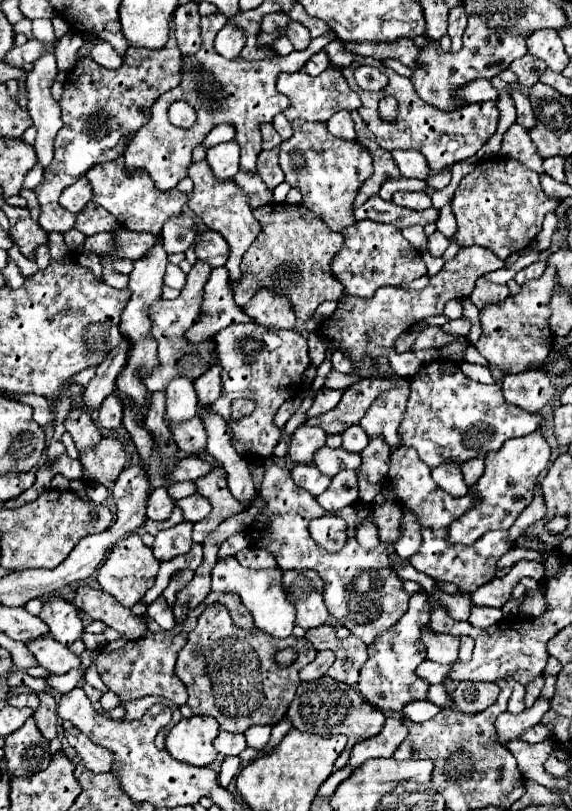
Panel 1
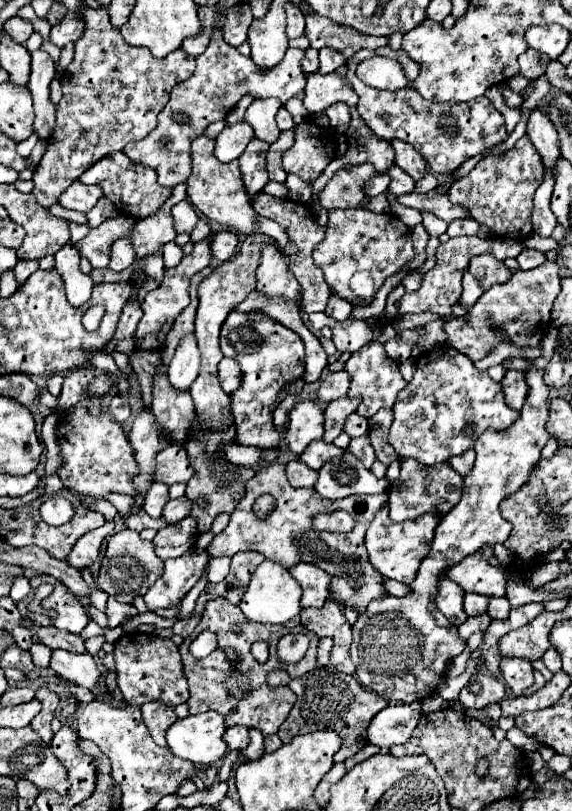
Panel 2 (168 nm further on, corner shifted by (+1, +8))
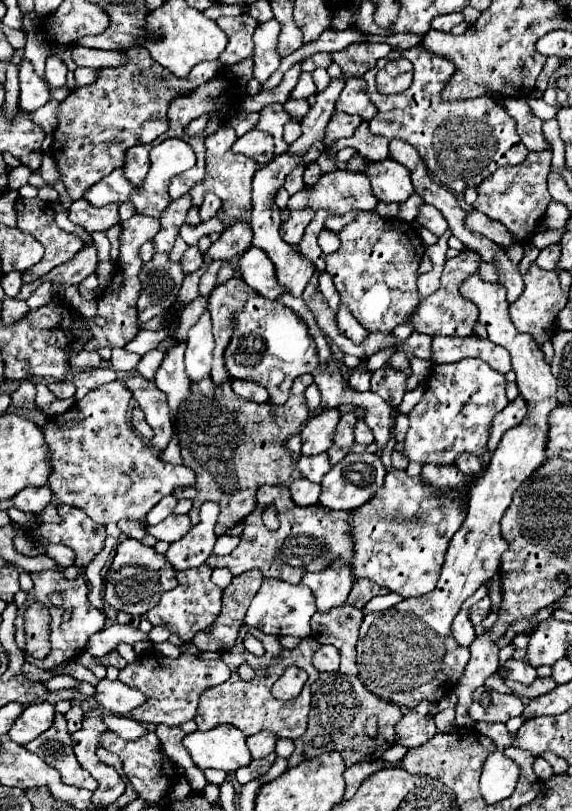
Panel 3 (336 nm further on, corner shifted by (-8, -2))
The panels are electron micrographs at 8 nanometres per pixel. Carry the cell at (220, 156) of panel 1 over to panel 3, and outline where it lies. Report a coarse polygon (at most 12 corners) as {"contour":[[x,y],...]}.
{"contour":[[252,129],[232,145],[232,151],[272,161],[274,139]]}

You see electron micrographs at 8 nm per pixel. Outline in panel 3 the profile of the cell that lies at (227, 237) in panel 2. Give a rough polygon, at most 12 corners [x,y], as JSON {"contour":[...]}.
{"contour":[[250,247],[238,269],[242,279],[262,297],[276,299],[278,285],[268,255]]}

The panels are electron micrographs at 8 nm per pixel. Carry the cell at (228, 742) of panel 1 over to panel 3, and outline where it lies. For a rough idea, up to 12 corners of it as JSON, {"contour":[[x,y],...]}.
{"contour":[[270,731],[248,737],[254,759],[262,759],[274,751],[276,737]]}

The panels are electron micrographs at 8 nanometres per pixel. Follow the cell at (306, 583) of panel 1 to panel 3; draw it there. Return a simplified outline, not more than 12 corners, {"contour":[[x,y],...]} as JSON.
{"contour":[[334,561],[302,583],[312,589],[318,611],[346,601],[354,575]]}

